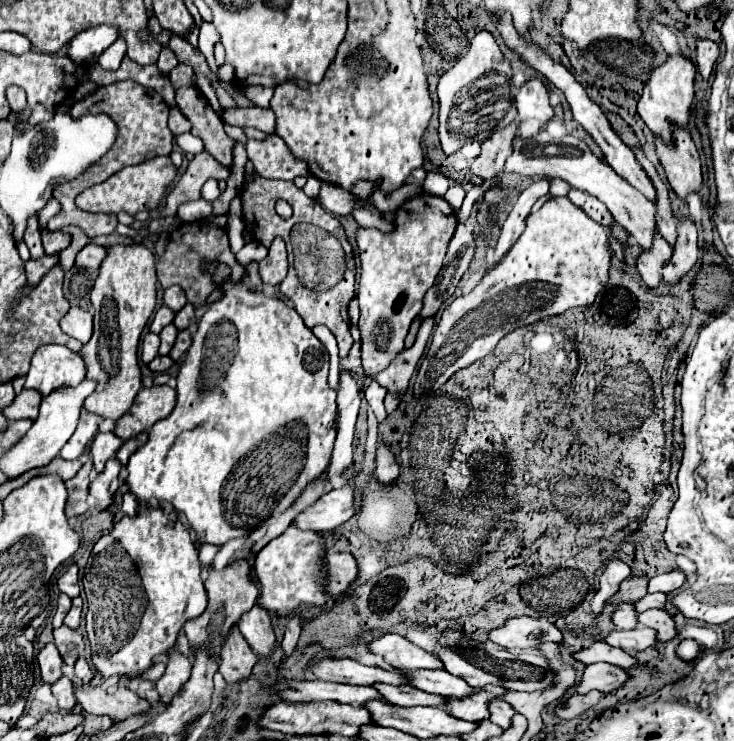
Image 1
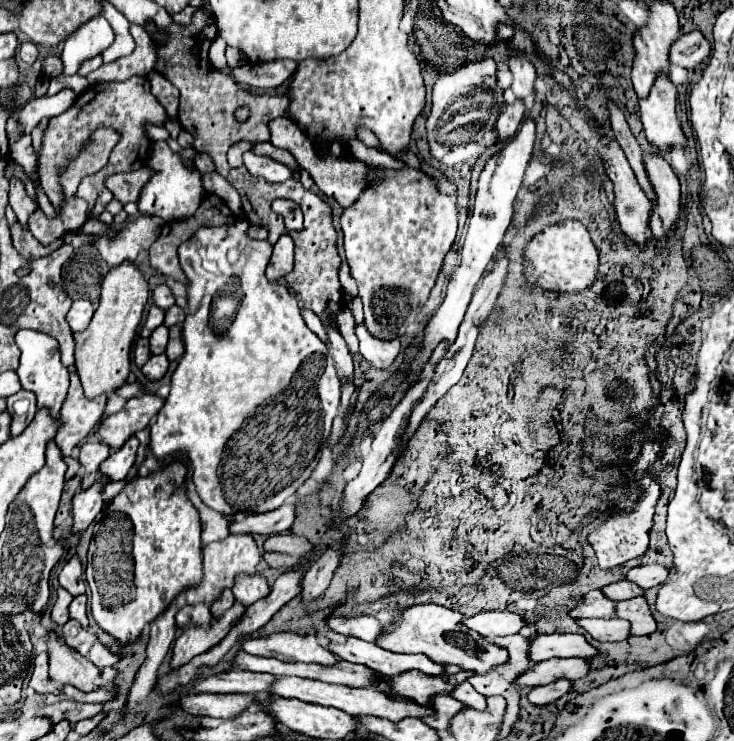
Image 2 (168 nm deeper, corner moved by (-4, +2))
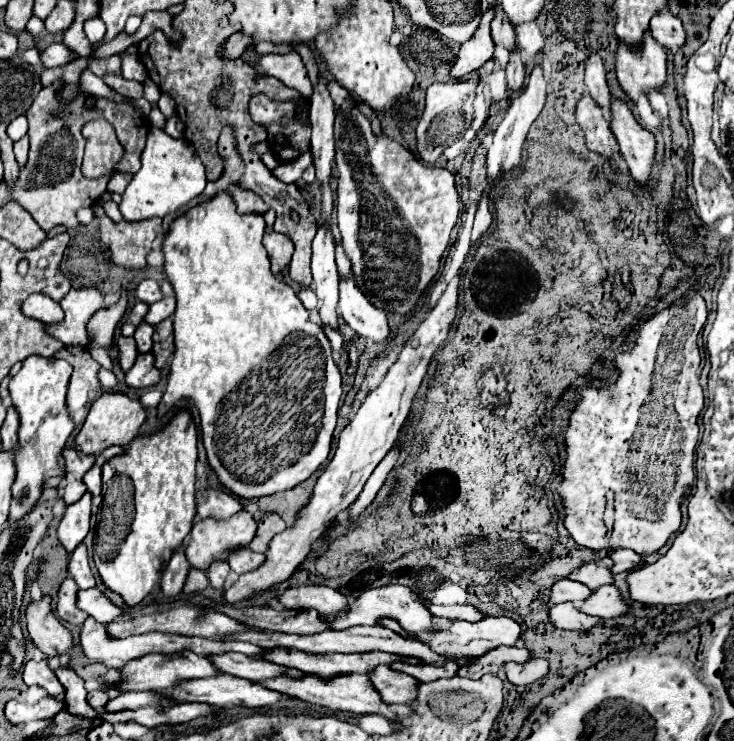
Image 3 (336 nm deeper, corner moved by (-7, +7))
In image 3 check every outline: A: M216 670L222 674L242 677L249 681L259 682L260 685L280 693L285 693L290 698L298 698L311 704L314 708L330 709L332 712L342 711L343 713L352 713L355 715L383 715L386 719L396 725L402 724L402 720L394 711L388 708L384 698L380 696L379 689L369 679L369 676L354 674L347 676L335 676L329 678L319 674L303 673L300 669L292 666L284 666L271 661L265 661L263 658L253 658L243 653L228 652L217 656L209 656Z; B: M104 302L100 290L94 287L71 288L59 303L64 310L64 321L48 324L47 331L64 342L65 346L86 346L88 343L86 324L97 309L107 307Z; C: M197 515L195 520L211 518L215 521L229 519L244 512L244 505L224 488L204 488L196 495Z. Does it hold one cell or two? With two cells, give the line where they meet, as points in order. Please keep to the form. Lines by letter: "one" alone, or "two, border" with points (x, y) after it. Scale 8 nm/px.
A: two, border (307, 675), (301, 679), (288, 679), (280, 676), (276, 679), (258, 681)
B: one
C: one

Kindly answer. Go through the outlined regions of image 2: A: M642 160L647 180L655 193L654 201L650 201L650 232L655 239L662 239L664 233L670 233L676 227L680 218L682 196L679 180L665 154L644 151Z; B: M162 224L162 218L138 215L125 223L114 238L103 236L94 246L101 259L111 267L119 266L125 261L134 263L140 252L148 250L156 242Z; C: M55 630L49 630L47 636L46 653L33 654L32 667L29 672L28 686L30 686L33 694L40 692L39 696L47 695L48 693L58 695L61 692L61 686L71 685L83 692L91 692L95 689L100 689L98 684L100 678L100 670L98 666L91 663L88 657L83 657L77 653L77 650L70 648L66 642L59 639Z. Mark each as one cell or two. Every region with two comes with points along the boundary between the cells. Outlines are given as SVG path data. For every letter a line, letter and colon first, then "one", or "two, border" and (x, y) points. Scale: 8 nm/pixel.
A: one
B: one
C: two, border (46, 652), (48, 675), (60, 686)

